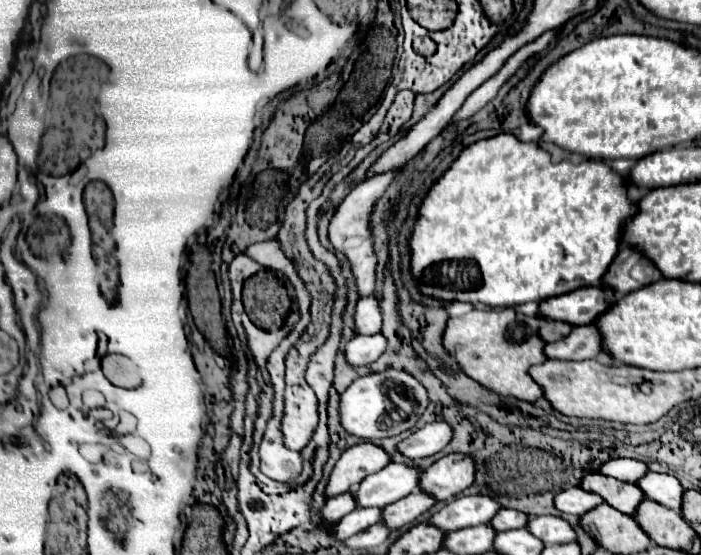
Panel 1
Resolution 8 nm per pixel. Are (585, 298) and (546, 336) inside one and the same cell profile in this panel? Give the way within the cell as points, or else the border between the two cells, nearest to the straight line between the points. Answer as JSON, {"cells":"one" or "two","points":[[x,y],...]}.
{"cells":"two","points":[[543,320],[547,319],[555,322],[566,322],[572,324],[572,327]]}

